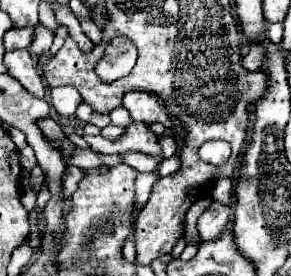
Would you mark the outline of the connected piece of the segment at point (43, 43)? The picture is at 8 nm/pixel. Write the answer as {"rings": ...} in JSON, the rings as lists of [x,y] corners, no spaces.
{"rings":[[[38,22],[38,24],[34,26],[34,40],[32,40],[32,44],[28,46],[28,52],[30,52],[32,56],[42,56],[44,52],[50,50],[50,46],[52,46],[52,38],[54,38],[52,30]]]}

